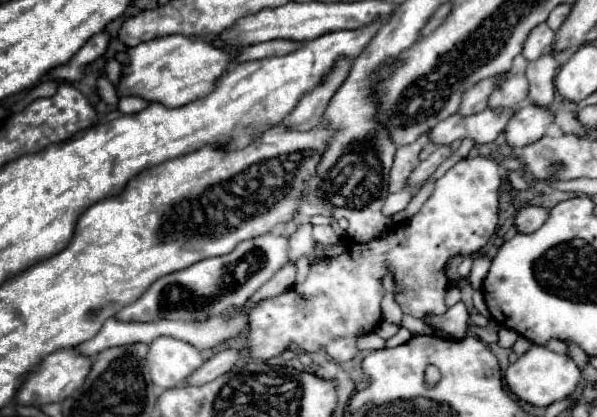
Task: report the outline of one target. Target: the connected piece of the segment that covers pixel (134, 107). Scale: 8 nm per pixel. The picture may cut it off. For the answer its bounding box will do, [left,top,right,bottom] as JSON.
[118,96,150,114]

